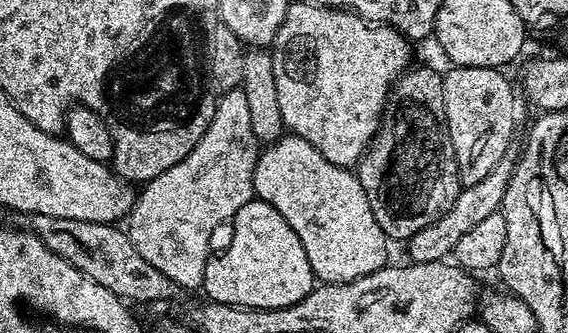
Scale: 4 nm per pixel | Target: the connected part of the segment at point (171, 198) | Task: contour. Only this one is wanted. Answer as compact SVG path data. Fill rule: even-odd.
M242 90L230 91L217 100L212 125L204 133L204 137L172 169L164 169L155 179L141 188L134 201L134 208L128 216L128 234L137 253L154 265L165 277L170 277L185 289L201 288L207 259L211 258L210 242L221 223L229 224L235 213L255 198L254 165L256 152L260 144L252 133L252 120L248 114L248 97Z

